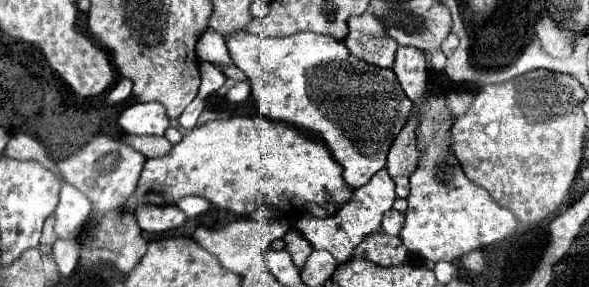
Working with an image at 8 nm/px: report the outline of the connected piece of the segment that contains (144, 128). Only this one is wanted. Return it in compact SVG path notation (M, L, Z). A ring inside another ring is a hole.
M147 102L147 104L133 104L123 114L119 116L119 126L127 134L155 134L163 136L163 132L169 126L169 118L165 114L165 108L157 102Z

